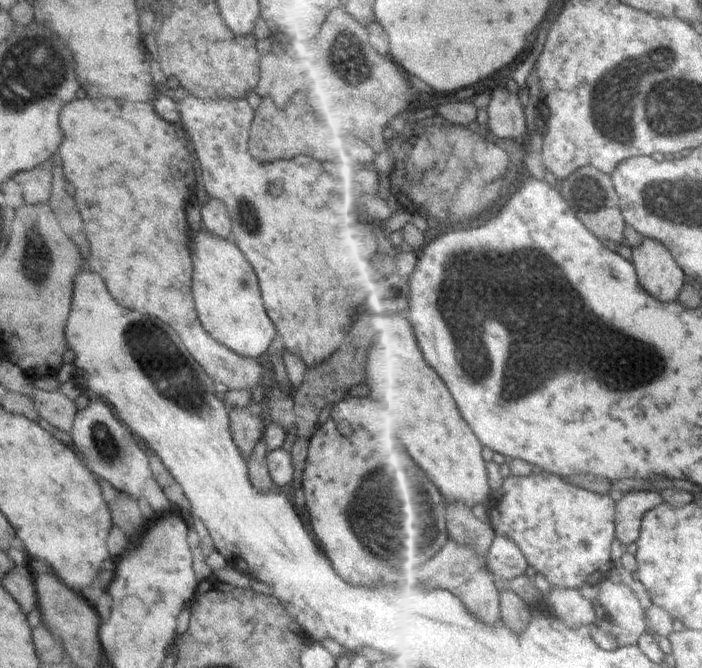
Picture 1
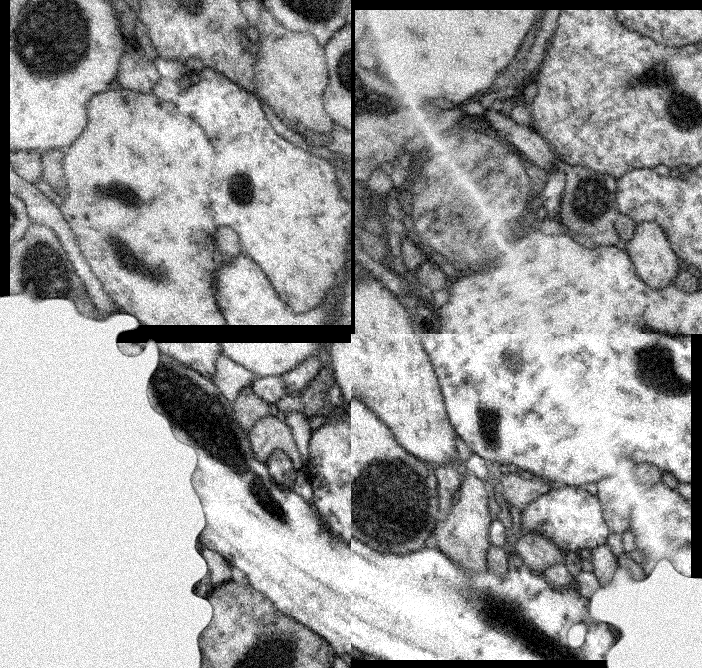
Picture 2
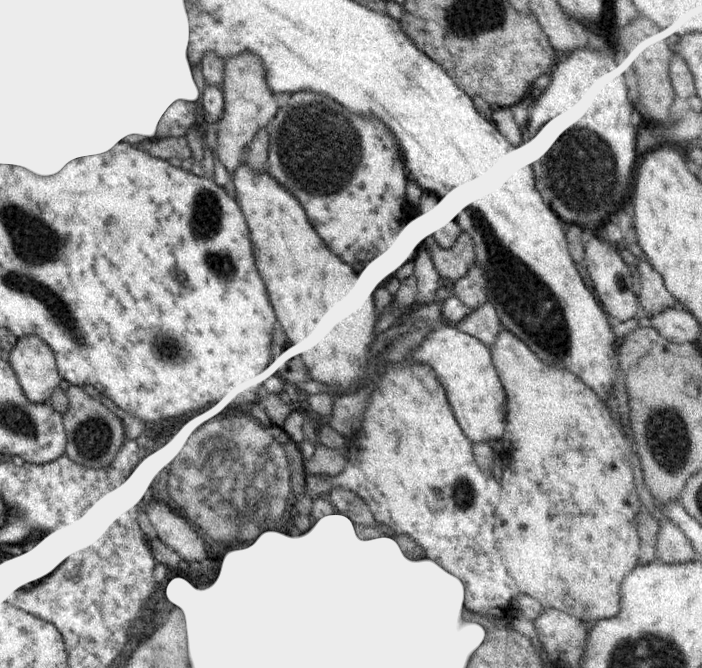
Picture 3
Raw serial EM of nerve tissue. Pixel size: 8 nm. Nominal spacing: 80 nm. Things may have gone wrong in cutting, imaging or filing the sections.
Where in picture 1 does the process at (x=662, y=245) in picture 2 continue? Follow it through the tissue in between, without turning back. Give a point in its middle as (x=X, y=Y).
(x=658, y=274)

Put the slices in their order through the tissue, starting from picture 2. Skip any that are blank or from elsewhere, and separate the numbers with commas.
2, 3, 1

